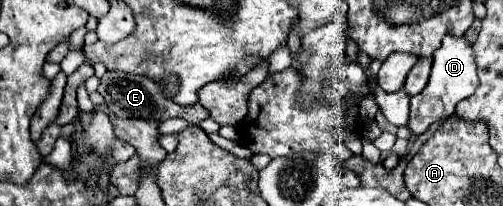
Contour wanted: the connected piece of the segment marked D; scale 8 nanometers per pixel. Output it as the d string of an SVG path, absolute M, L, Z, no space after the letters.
M448 34L442 38L442 46L432 54L432 74L426 84L426 88L410 98L410 124L408 128L414 134L422 134L428 130L430 124L446 120L450 114L454 114L454 108L460 100L474 94L480 80L478 80L478 68L476 68L476 56L474 56L474 44L466 36L454 36Z

